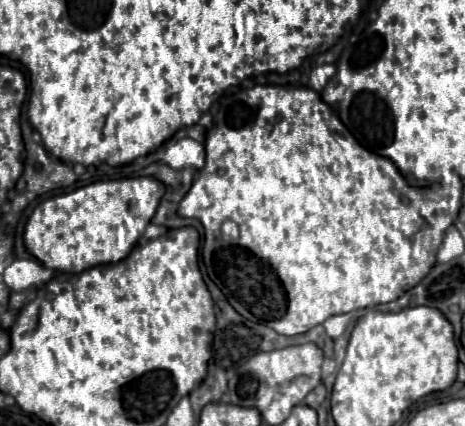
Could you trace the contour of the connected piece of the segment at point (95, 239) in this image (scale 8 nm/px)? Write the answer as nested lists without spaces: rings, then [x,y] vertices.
[[[145,176],[95,182],[69,194],[47,198],[27,220],[25,250],[45,268],[65,272],[89,270],[89,266],[101,266],[101,262],[119,262],[143,236],[163,192],[161,182]]]

